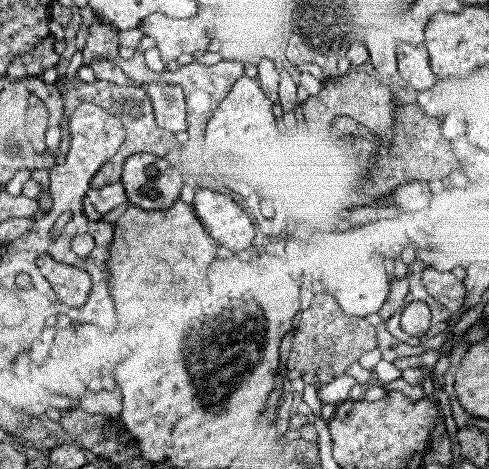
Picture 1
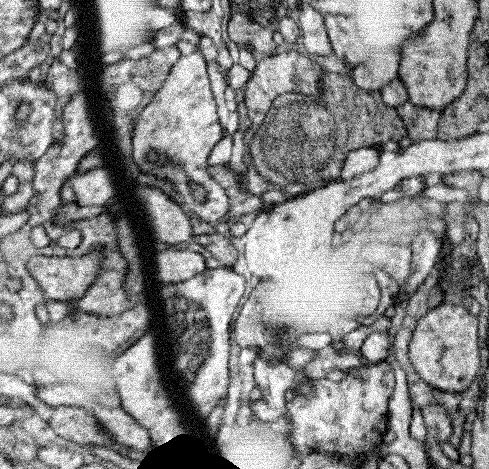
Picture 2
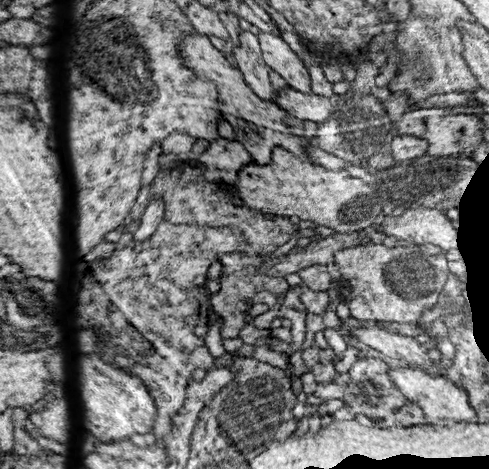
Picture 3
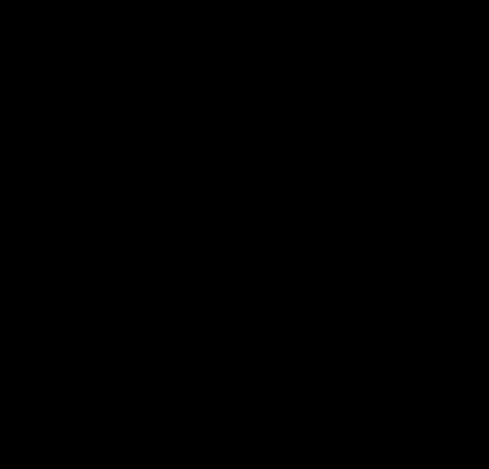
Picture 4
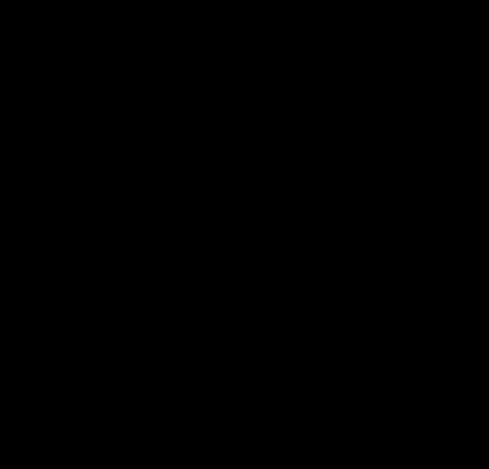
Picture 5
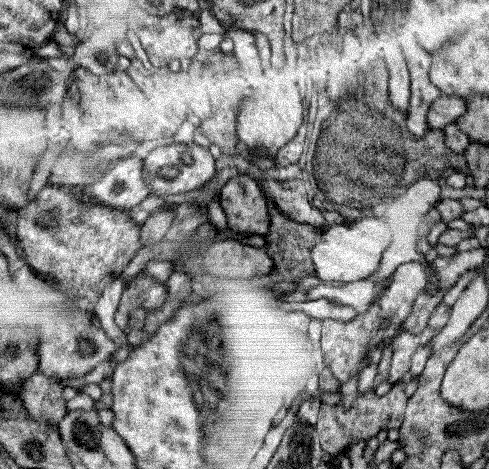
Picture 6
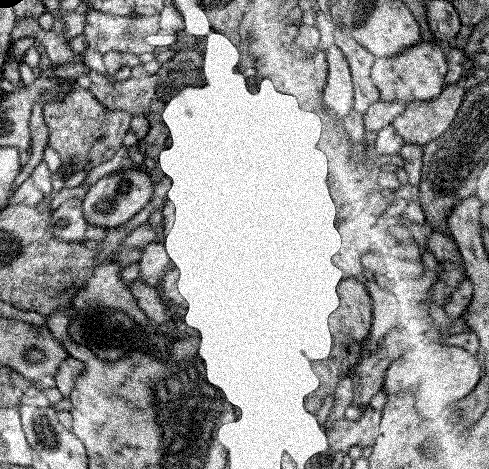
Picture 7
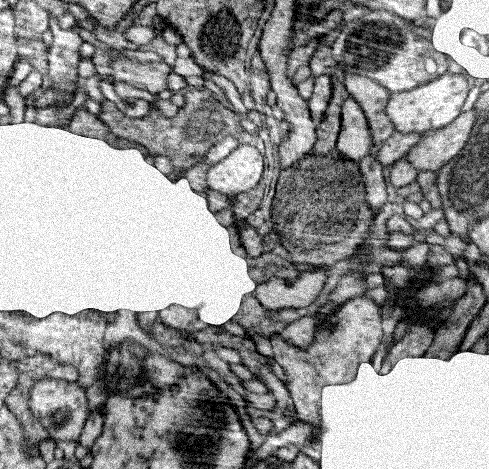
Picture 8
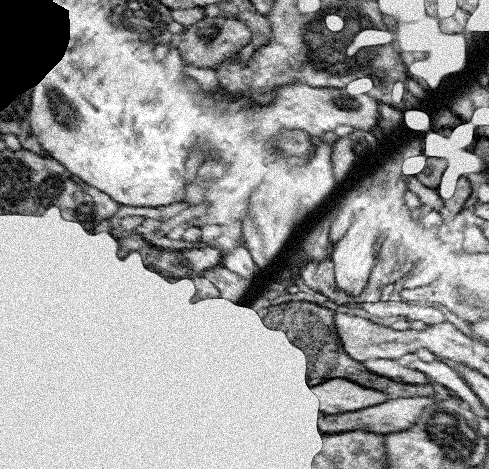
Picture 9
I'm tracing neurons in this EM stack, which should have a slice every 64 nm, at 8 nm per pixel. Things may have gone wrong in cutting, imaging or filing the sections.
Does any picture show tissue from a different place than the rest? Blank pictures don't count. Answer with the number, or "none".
3

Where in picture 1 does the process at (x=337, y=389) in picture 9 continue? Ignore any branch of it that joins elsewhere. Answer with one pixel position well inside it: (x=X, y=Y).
(x=382, y=46)

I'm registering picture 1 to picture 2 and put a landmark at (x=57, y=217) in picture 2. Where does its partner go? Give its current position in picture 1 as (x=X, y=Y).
(x=71, y=222)

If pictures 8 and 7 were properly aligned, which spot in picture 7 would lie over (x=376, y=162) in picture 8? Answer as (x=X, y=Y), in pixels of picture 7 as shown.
(x=361, y=127)

